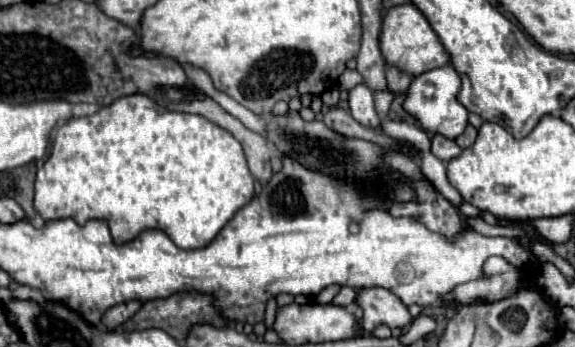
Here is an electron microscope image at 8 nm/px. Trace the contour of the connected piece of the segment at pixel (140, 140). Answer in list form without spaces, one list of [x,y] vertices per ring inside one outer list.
[[[131,95],[131,97],[121,97],[109,107],[99,109],[91,117],[79,117],[79,119],[69,119],[63,125],[57,127],[55,139],[51,153],[45,161],[45,165],[37,171],[37,181],[35,181],[35,209],[43,217],[43,221],[57,221],[57,219],[75,219],[79,225],[85,225],[89,219],[105,219],[109,223],[113,241],[117,245],[123,245],[127,241],[133,241],[139,233],[147,229],[161,229],[169,235],[169,239],[179,247],[179,249],[199,249],[203,245],[209,245],[219,229],[235,215],[237,209],[241,209],[249,199],[253,197],[253,175],[249,173],[249,167],[245,163],[245,155],[241,149],[241,143],[227,133],[225,129],[213,125],[201,115],[191,115],[191,113],[177,113],[177,111],[165,111],[161,109],[153,99],[145,95]]]

